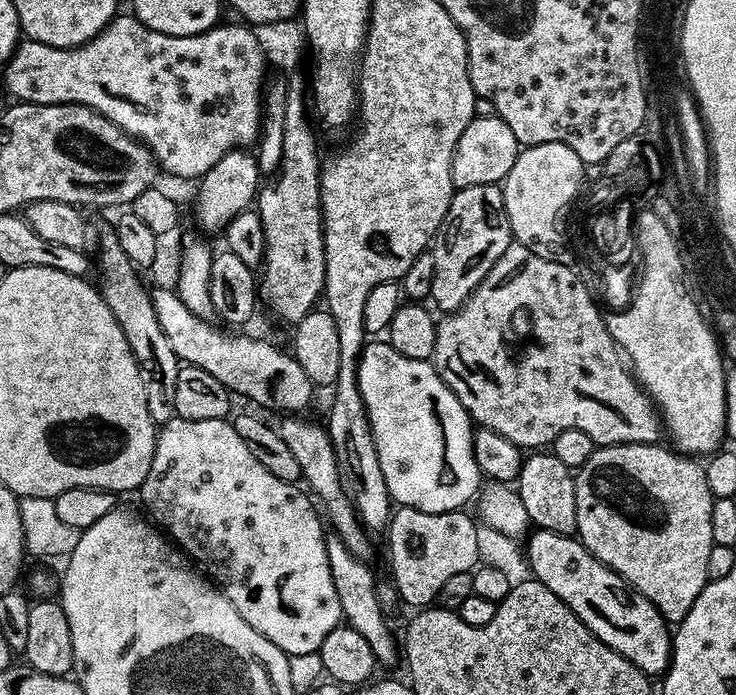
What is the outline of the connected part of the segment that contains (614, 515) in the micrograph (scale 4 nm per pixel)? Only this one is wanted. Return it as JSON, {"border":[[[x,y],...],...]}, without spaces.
{"border":[[[663,443],[605,444],[597,447],[575,473],[578,526],[575,535],[586,551],[614,570],[634,590],[638,590],[664,615],[669,625],[679,624],[690,606],[710,582],[706,562],[710,559],[712,535],[710,510],[714,497],[706,486],[704,464]]]}

